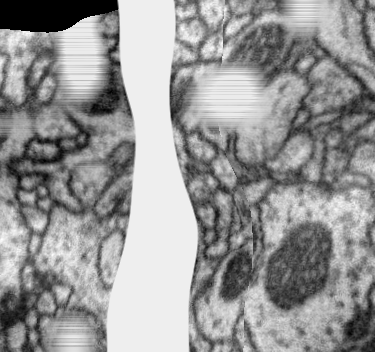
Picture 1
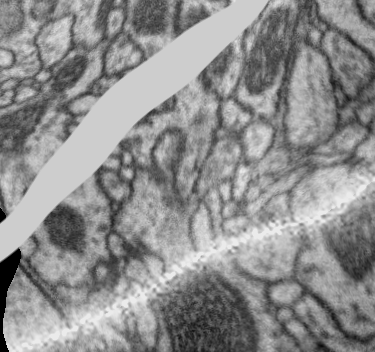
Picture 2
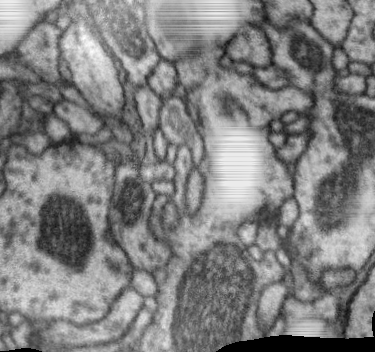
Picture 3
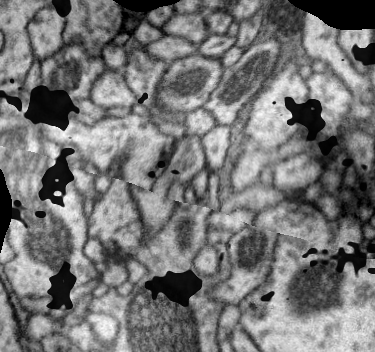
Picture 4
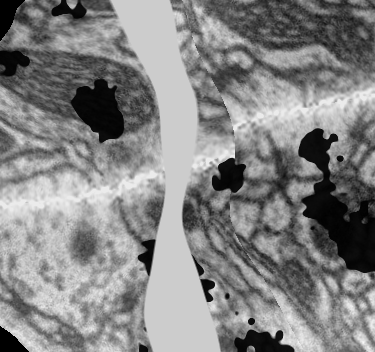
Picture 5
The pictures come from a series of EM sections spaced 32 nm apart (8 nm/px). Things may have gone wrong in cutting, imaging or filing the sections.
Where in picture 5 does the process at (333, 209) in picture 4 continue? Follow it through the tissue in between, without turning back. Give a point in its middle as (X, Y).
(123, 318)

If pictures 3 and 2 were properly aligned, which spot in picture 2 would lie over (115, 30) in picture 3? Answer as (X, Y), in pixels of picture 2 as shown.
(272, 57)

